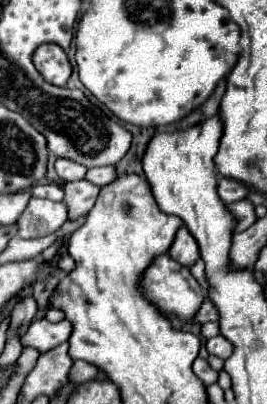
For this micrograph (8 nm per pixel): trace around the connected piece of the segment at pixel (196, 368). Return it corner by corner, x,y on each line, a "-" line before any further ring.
197,357
195,359
195,363
193,363
193,373
205,383
205,385
211,385
211,383
215,383
217,381
217,371
213,371
211,367
209,367
209,363
205,361
205,359
201,359
201,357

